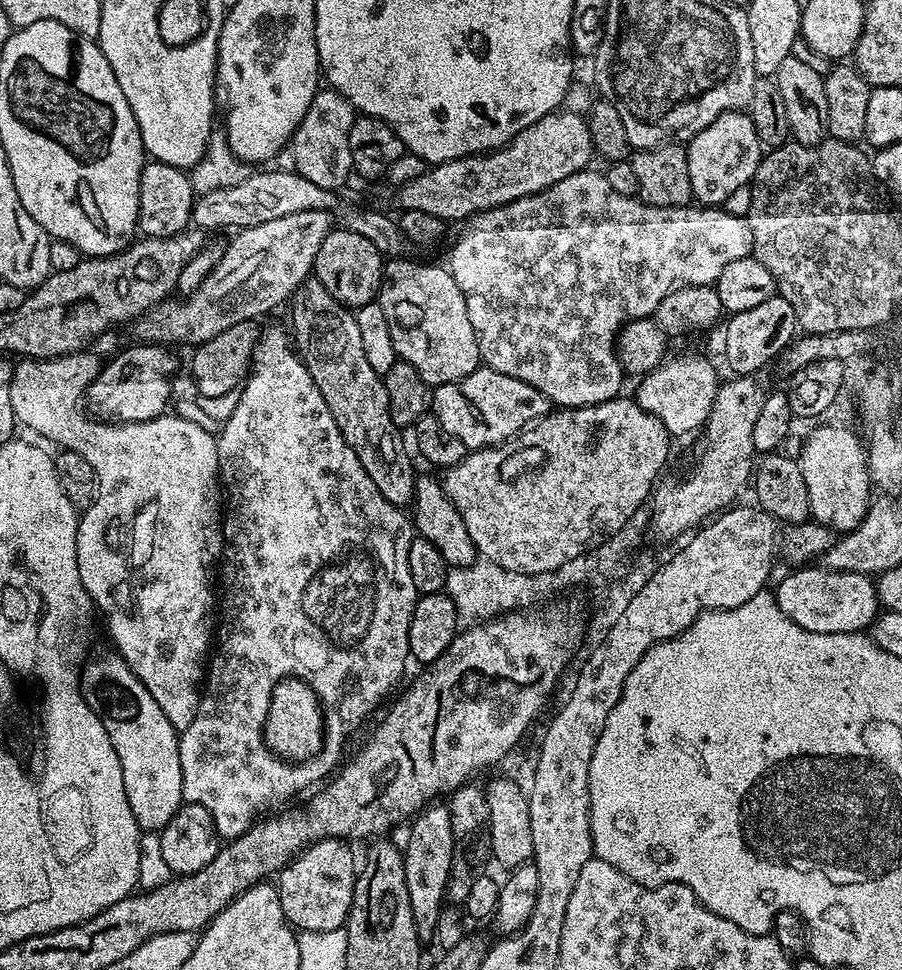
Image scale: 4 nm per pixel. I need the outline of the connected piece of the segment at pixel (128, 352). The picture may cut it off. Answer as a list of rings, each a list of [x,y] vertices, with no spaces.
[[[147,342],[133,345],[116,355],[105,367],[103,365],[86,388],[87,403],[102,412],[101,415],[129,423],[153,420],[167,411],[172,390],[169,380],[176,370],[176,360],[168,353],[171,351],[159,350],[157,345]]]

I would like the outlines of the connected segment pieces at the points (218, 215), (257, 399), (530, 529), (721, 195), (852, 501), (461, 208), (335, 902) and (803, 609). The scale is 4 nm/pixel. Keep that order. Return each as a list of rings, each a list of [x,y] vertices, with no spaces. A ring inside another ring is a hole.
[[[264,170],[253,171],[251,176],[246,178],[244,182],[239,183],[238,186],[229,186],[226,189],[211,190],[209,193],[197,195],[192,207],[192,224],[200,230],[209,230],[208,228],[239,230],[250,226],[262,226],[262,222],[274,222],[274,218],[286,218],[286,214],[302,214],[302,210],[326,210],[333,214],[338,213],[339,223],[343,227],[348,228],[354,234],[362,234],[362,238],[374,242],[374,246],[385,257],[396,258],[403,253],[400,251],[403,250],[404,246],[406,247],[404,233],[402,233],[399,223],[395,219],[391,220],[386,213],[375,212],[372,208],[354,208],[358,206],[350,202],[342,203],[341,197],[333,189],[314,186],[314,182],[310,182],[310,178],[302,178],[295,170],[288,170],[288,172],[260,171]]]
[[[272,324],[268,329],[263,329],[262,339],[257,343],[255,352],[252,353],[252,367],[250,369],[250,375],[245,379],[242,387],[239,389],[238,395],[235,397],[236,405],[232,408],[232,413],[228,416],[228,421],[225,419],[223,421],[222,427],[216,436],[216,445],[218,446],[218,466],[220,467],[220,482],[222,485],[223,495],[226,497],[226,503],[222,508],[222,527],[224,529],[224,547],[222,549],[222,563],[219,565],[218,572],[219,575],[224,575],[224,597],[219,597],[218,600],[218,631],[214,636],[214,651],[210,656],[210,663],[206,668],[206,683],[202,688],[202,695],[195,705],[194,711],[196,717],[194,722],[190,722],[190,726],[186,726],[184,732],[179,733],[180,737],[180,757],[182,758],[182,794],[184,795],[185,801],[189,804],[201,804],[210,812],[213,818],[213,824],[216,827],[217,837],[223,838],[225,841],[235,840],[236,837],[241,836],[241,834],[252,827],[254,821],[257,819],[256,811],[259,808],[264,808],[267,804],[272,804],[275,800],[284,800],[287,796],[292,796],[295,792],[300,792],[303,788],[308,788],[311,784],[319,785],[321,782],[327,781],[329,777],[337,771],[338,765],[345,759],[344,756],[344,743],[348,740],[348,735],[375,710],[376,707],[380,704],[380,699],[395,686],[396,683],[400,680],[400,675],[404,672],[404,663],[409,663],[410,657],[408,654],[408,631],[410,630],[410,618],[412,617],[412,611],[416,605],[418,599],[418,593],[416,587],[414,586],[414,578],[410,578],[410,562],[408,561],[408,551],[410,550],[410,542],[414,538],[414,528],[410,523],[409,517],[404,516],[399,507],[390,503],[386,498],[382,498],[382,494],[378,494],[378,486],[374,486],[374,482],[370,482],[370,474],[366,474],[366,470],[362,470],[362,462],[358,462],[358,454],[354,454],[354,450],[350,450],[350,446],[346,442],[346,438],[342,438],[342,434],[338,430],[338,422],[334,422],[334,414],[330,414],[330,406],[326,406],[326,398],[322,398],[322,390],[318,390],[318,386],[314,386],[314,378],[310,378],[310,370],[304,365],[304,361],[300,359],[293,341],[290,339],[289,333],[286,331],[285,325],[284,328],[280,324]],[[352,562],[380,562],[376,570],[368,570],[368,572],[374,572],[372,578],[368,578],[368,584],[366,588],[370,588],[370,614],[368,614],[368,620],[366,620],[366,626],[364,630],[358,634],[358,636],[352,636],[352,638],[340,638],[336,636],[332,630],[328,630],[318,618],[314,618],[310,612],[308,612],[308,594],[312,594],[312,582],[316,578],[320,578],[322,574],[330,572],[330,570],[338,570],[338,568],[344,568]],[[285,677],[296,677],[300,680],[304,680],[308,683],[316,692],[317,698],[320,701],[320,707],[323,709],[323,721],[324,721],[324,731],[323,731],[323,748],[321,749],[319,755],[312,756],[308,760],[302,760],[299,762],[289,762],[286,759],[281,759],[275,753],[267,747],[264,742],[264,737],[262,735],[262,725],[264,724],[267,718],[267,708],[270,706],[271,702],[271,692],[274,690],[277,683]]]
[[[621,394],[615,400],[591,404],[585,408],[560,408],[549,411],[543,419],[537,420],[535,424],[525,428],[511,440],[506,440],[503,444],[496,444],[492,448],[478,448],[469,451],[462,458],[462,462],[458,462],[452,468],[443,469],[444,492],[450,498],[450,502],[454,502],[458,514],[462,514],[462,522],[466,522],[466,530],[470,534],[470,539],[474,541],[477,553],[483,559],[496,563],[505,570],[517,571],[530,576],[541,574],[542,571],[558,570],[564,562],[591,552],[604,540],[610,539],[630,520],[630,516],[636,510],[645,507],[646,501],[651,497],[654,485],[657,483],[656,475],[663,470],[664,463],[668,460],[670,433],[666,430],[666,426],[662,426],[662,422],[658,422],[658,418],[654,418],[654,414],[642,410],[642,406],[637,404],[635,399],[628,397],[627,400],[626,396]]]
[[[747,111],[724,112],[706,130],[695,133],[691,137],[692,141],[686,144],[688,153],[688,169],[690,170],[690,186],[692,187],[693,197],[704,206],[722,206],[730,194],[739,188],[748,188],[752,183],[754,174],[758,170],[762,159],[762,145],[758,134],[754,130],[754,122]]]
[[[820,424],[805,438],[798,455],[802,482],[806,482],[806,494],[810,498],[811,519],[837,534],[852,532],[864,521],[870,507],[868,495],[874,492],[868,476],[866,448],[854,432],[851,427]]]
[[[557,110],[534,122],[534,126],[526,126],[501,148],[437,164],[414,178],[414,182],[399,185],[400,208],[430,214],[445,222],[464,222],[479,212],[538,194],[554,186],[554,182],[570,178],[570,174],[585,171],[591,160],[594,149],[587,119],[579,112]]]
[[[317,840],[280,869],[280,901],[293,929],[300,932],[325,932],[347,925],[358,871],[358,860],[352,857],[352,848],[351,843],[343,840]]]
[[[800,566],[789,576],[784,576],[780,580],[780,585],[774,588],[776,605],[802,630],[810,630],[818,634],[842,634],[843,632],[863,633],[871,625],[881,611],[882,605],[876,593],[876,580],[866,574],[857,572],[835,572],[833,568],[823,566]]]

